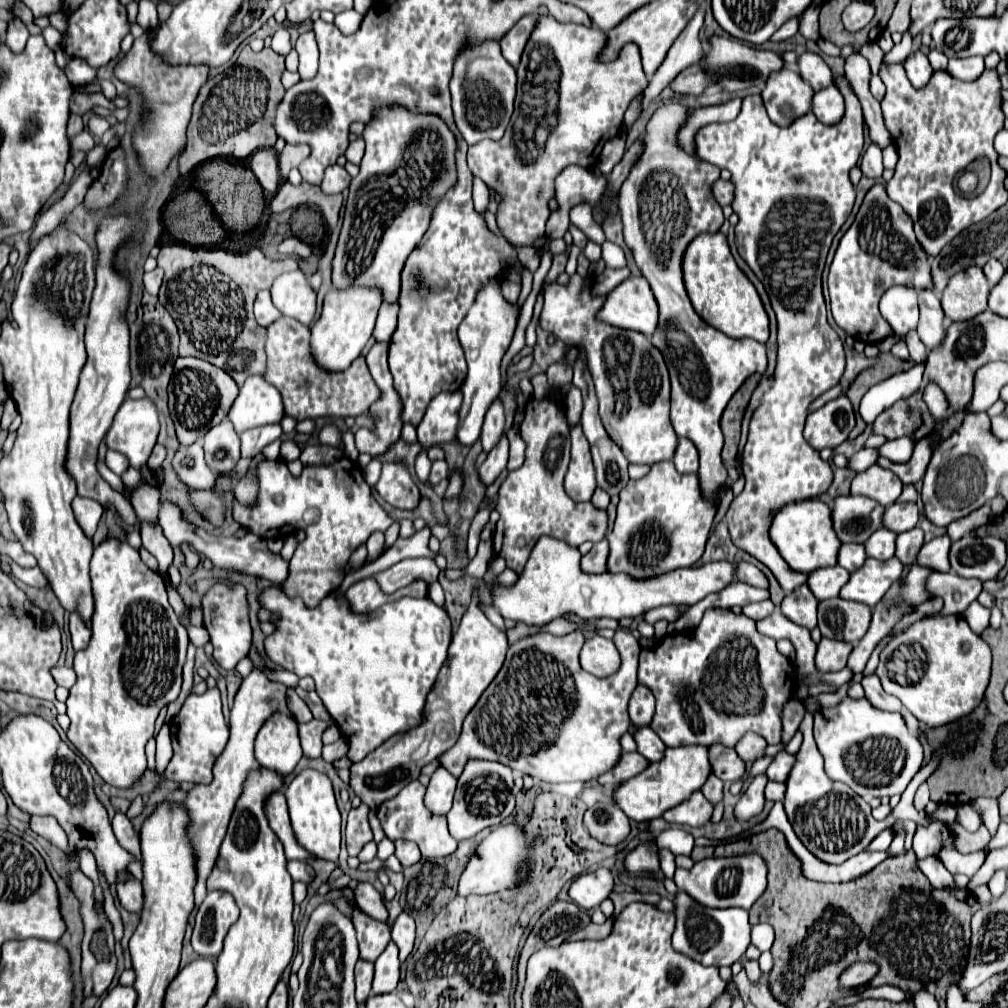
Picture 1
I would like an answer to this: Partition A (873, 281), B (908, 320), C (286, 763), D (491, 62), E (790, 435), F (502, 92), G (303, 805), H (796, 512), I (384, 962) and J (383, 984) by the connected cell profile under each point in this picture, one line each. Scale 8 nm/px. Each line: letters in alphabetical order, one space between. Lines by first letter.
A
B
C
D F
E
G
H
I J

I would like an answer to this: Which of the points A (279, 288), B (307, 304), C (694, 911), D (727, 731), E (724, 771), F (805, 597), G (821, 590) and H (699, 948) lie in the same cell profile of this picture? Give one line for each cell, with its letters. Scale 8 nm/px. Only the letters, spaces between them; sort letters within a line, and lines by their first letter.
A B
C H
D
E
F
G

